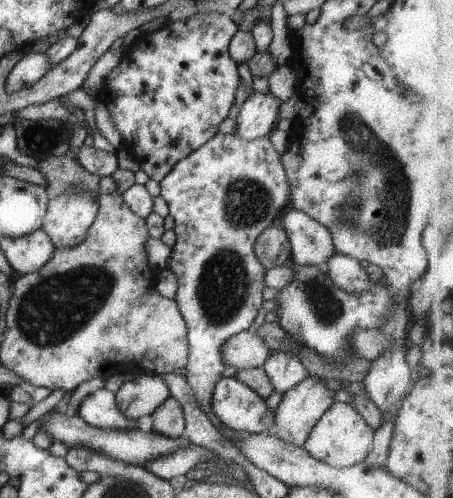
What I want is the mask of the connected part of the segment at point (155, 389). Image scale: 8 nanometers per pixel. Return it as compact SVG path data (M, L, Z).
M142 371L135 373L132 380L119 385L114 395L117 408L125 418L133 421L139 416L151 414L169 396L169 389L161 375Z

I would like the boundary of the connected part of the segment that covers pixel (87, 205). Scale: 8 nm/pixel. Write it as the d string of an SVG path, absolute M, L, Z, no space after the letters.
M59 194L50 198L46 204L46 211L41 219L40 229L49 237L53 248L73 248L85 238L87 228L91 226L97 212L97 201L89 194Z

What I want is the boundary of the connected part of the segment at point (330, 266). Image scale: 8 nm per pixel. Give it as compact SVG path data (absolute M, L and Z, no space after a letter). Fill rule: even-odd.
M335 253L327 258L326 275L337 288L341 288L347 294L361 294L367 288L374 285L369 278L365 269L361 268L359 262L354 258Z

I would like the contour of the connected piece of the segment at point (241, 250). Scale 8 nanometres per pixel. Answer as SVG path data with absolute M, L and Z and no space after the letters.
M217 133L211 136L183 160L175 162L173 168L159 182L159 196L167 204L174 220L175 244L171 246L167 268L176 276L177 288L174 301L187 328L187 362L185 382L193 392L197 408L207 414L211 392L223 372L223 342L251 326L263 302L263 276L266 269L259 264L253 252L253 244L259 232L269 226L289 202L289 184L279 154L274 150L268 136L253 140L241 140L232 133Z

